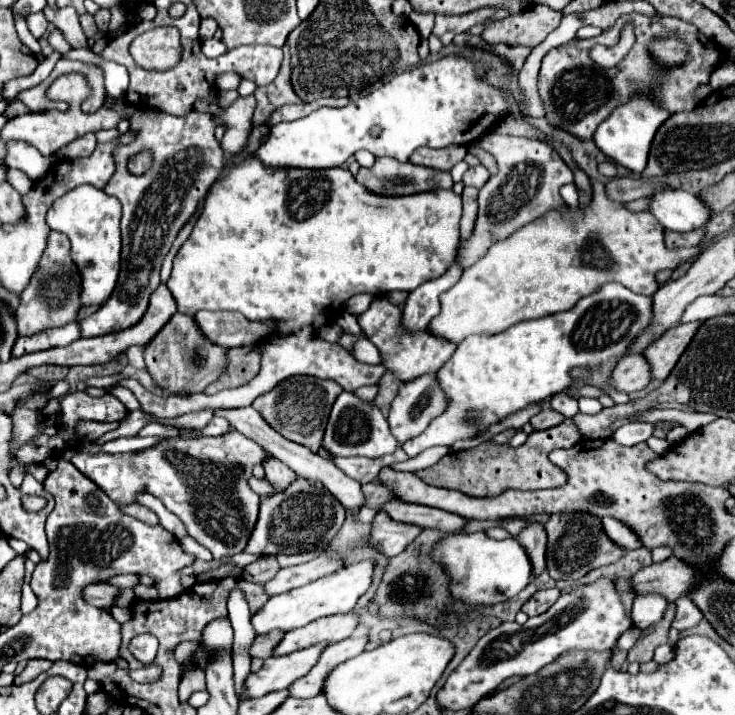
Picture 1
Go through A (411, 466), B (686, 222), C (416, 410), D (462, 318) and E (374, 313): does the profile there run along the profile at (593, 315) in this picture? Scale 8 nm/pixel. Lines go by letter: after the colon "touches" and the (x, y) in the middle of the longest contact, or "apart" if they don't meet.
A: touches (430, 447)
B: apart
C: touches (435, 415)
D: touches (561, 311)
E: touches (447, 359)

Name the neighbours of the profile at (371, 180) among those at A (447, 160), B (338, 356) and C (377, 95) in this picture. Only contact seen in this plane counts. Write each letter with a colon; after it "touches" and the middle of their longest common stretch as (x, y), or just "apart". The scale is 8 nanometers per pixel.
A: touches (428, 167)
B: touches (397, 195)
C: touches (393, 158)

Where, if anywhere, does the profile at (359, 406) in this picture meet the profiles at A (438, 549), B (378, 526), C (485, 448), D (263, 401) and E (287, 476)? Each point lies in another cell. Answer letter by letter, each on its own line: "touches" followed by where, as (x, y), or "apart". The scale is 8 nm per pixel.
A: apart
B: apart
C: apart
D: touches (328, 418)
E: apart

